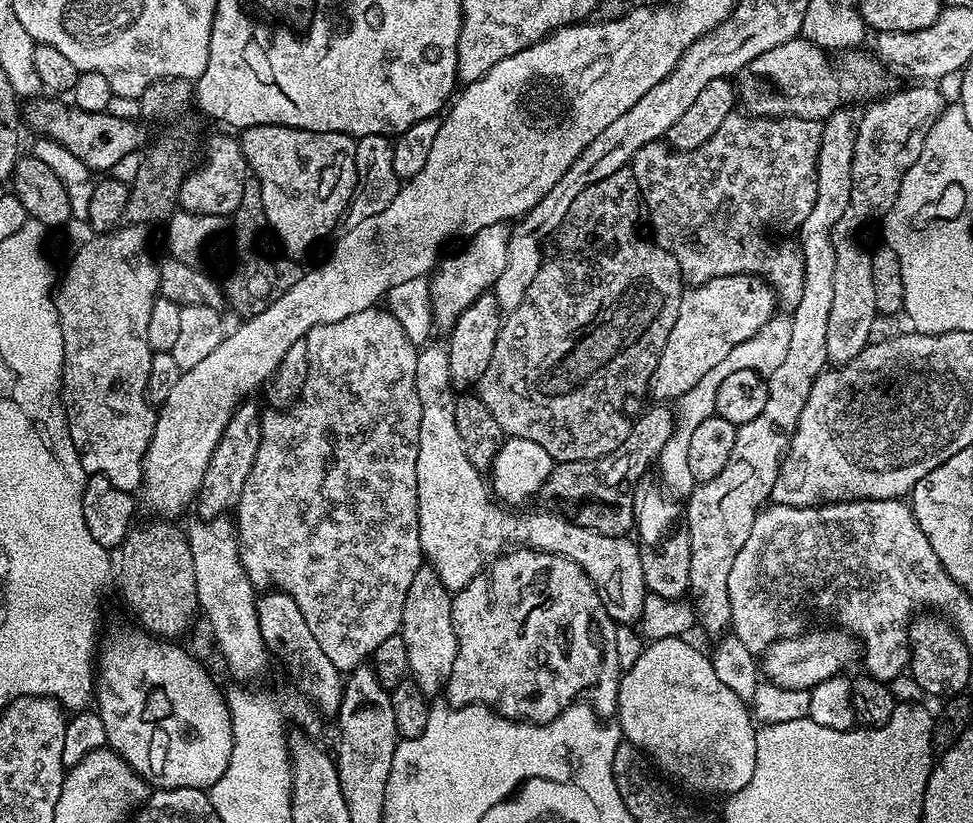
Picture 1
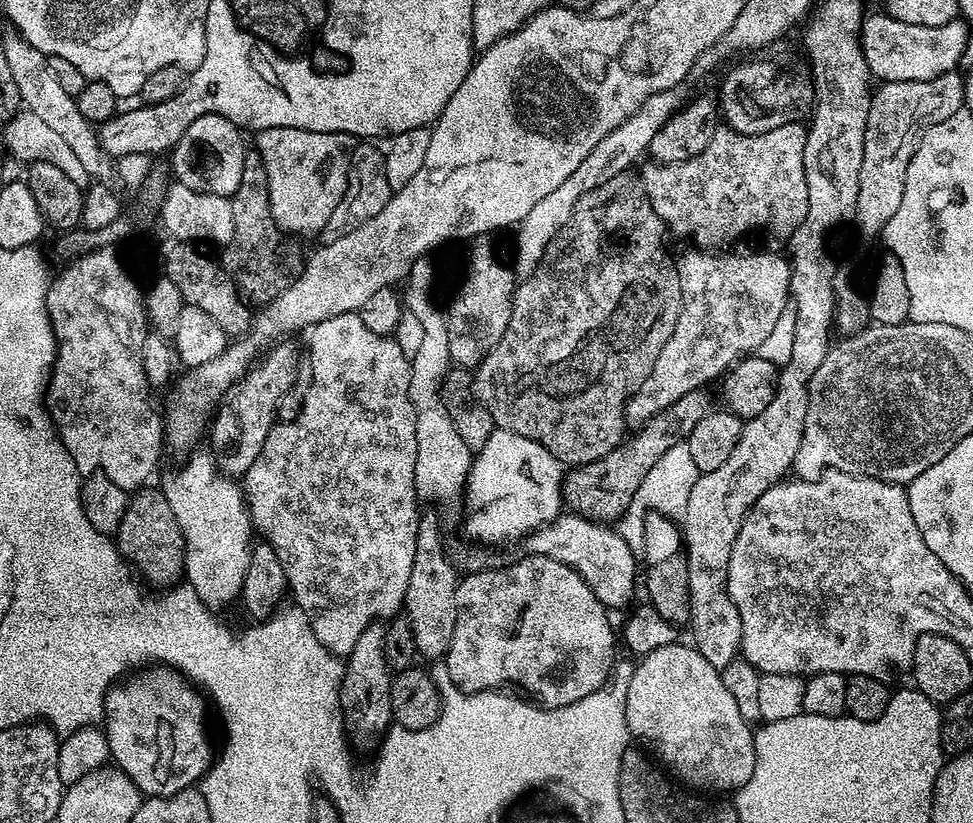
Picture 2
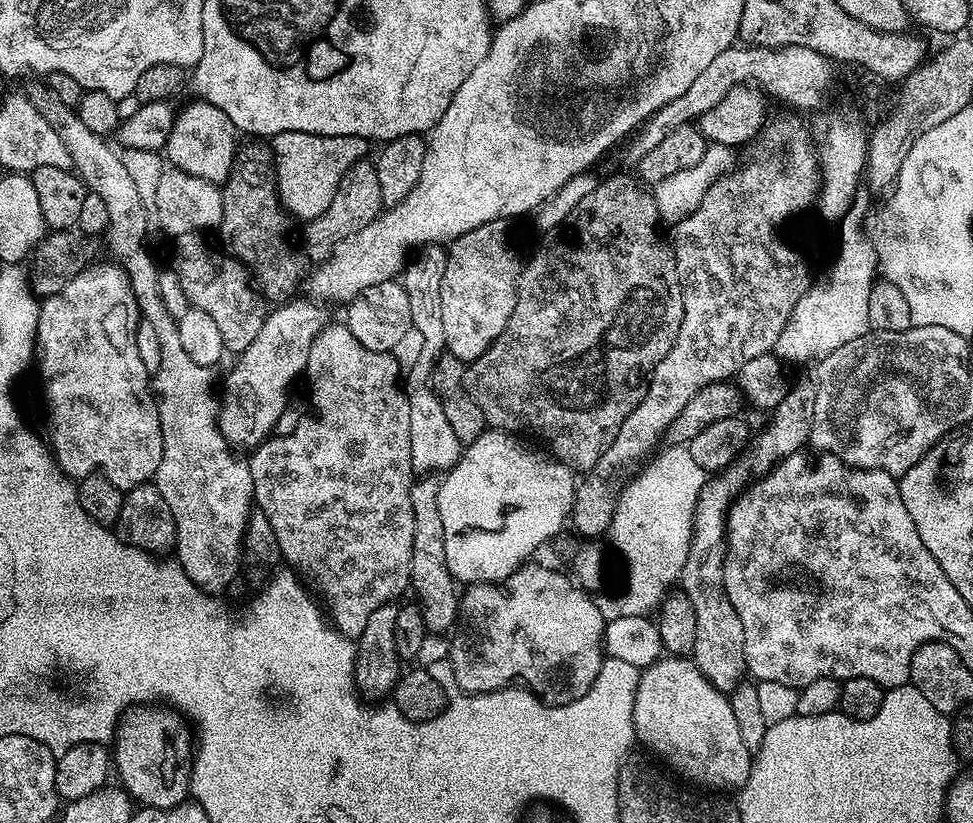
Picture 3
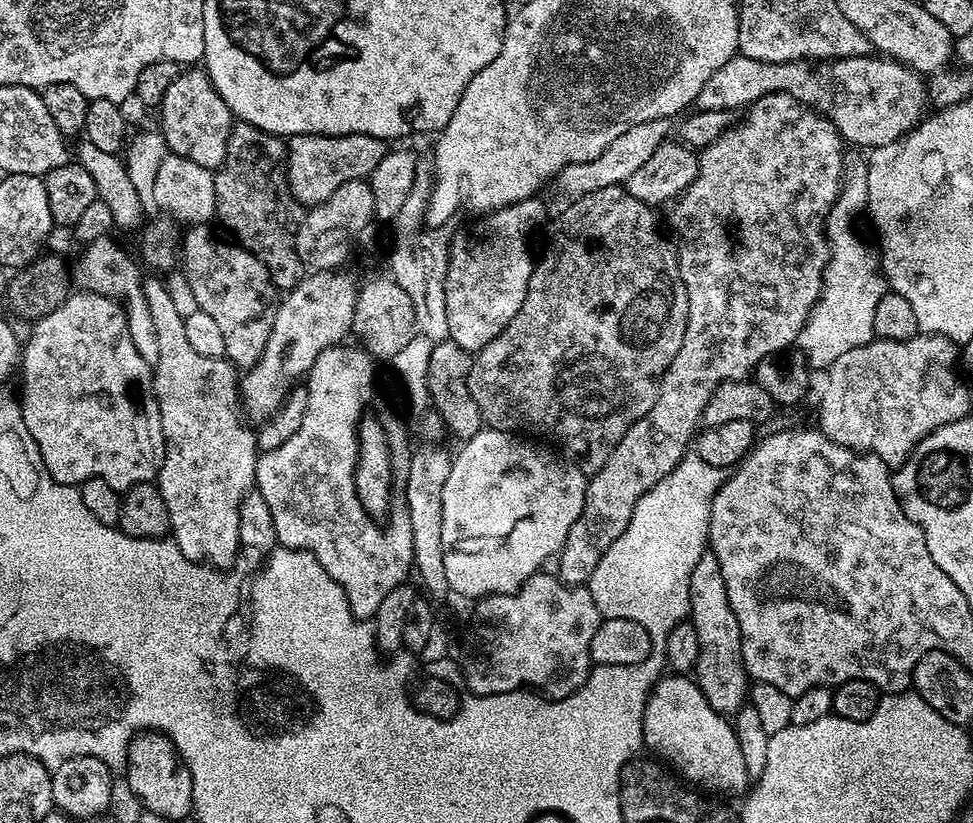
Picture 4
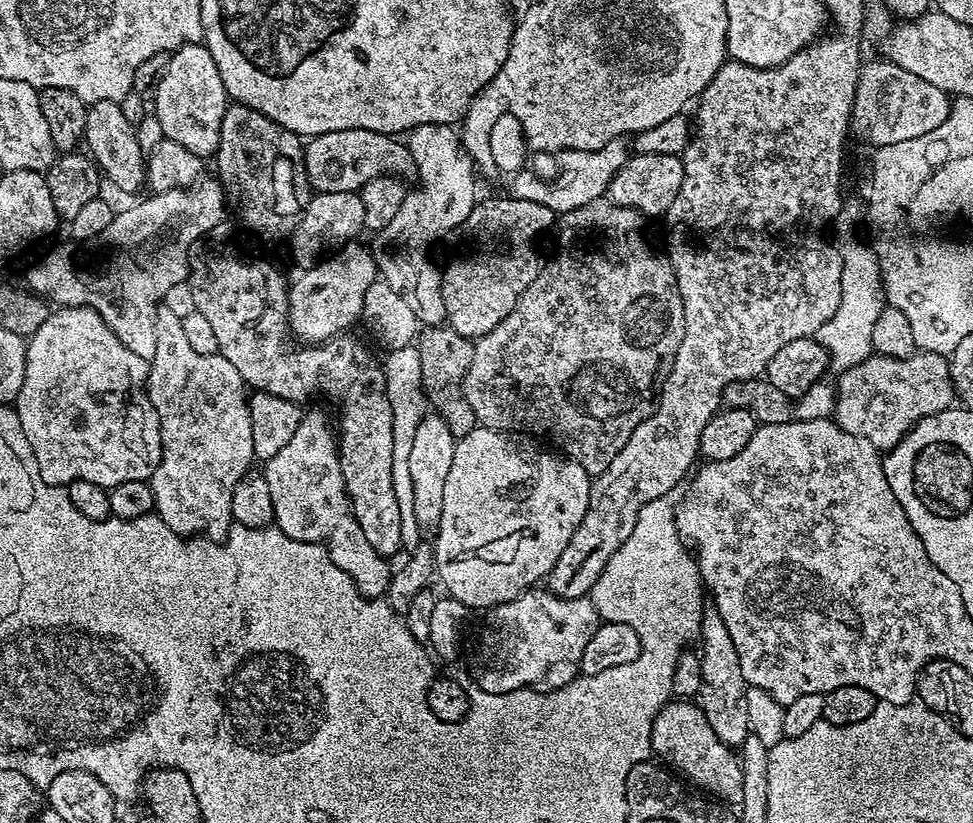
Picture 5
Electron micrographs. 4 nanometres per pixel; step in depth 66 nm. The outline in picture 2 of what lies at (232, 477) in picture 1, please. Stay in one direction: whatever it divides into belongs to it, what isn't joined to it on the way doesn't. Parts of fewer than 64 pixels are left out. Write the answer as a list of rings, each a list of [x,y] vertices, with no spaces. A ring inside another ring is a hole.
[[[292,342],[273,343],[244,377],[230,386],[211,417],[210,448],[216,458],[216,467],[226,476],[243,478],[248,473],[250,466],[254,466],[254,458],[262,454],[262,442],[266,442],[273,424],[277,423],[282,398],[292,389],[298,373],[296,348],[288,343]]]

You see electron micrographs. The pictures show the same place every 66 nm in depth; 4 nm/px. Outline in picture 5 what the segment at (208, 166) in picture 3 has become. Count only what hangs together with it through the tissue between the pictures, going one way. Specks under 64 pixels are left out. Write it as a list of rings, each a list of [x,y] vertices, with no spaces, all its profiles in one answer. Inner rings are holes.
[[[203,43],[186,44],[168,56],[166,74],[162,74],[162,82],[158,82],[154,101],[156,124],[163,139],[178,143],[198,157],[215,157],[220,145],[222,118],[229,103],[230,97],[218,74],[218,66]]]

